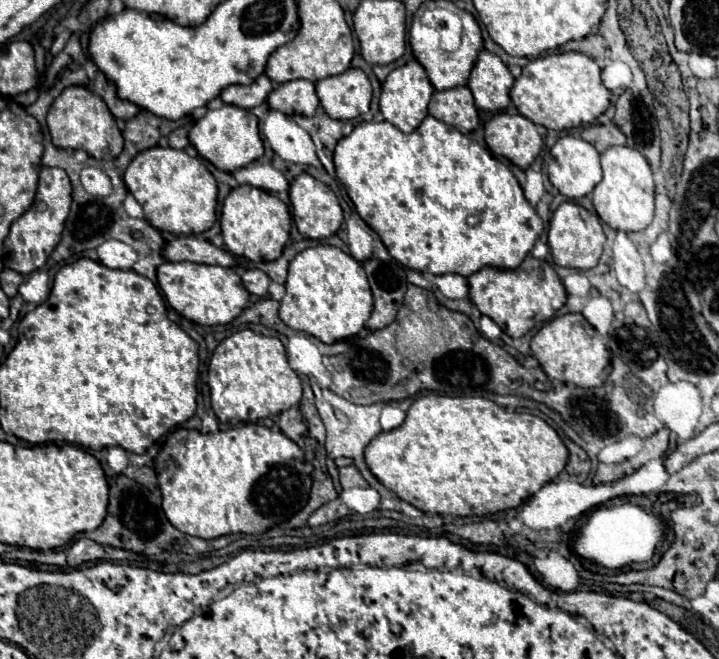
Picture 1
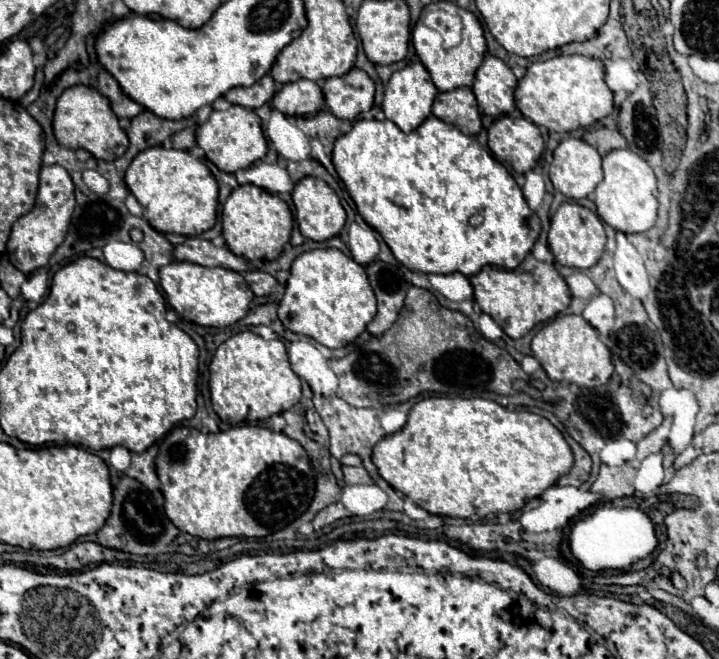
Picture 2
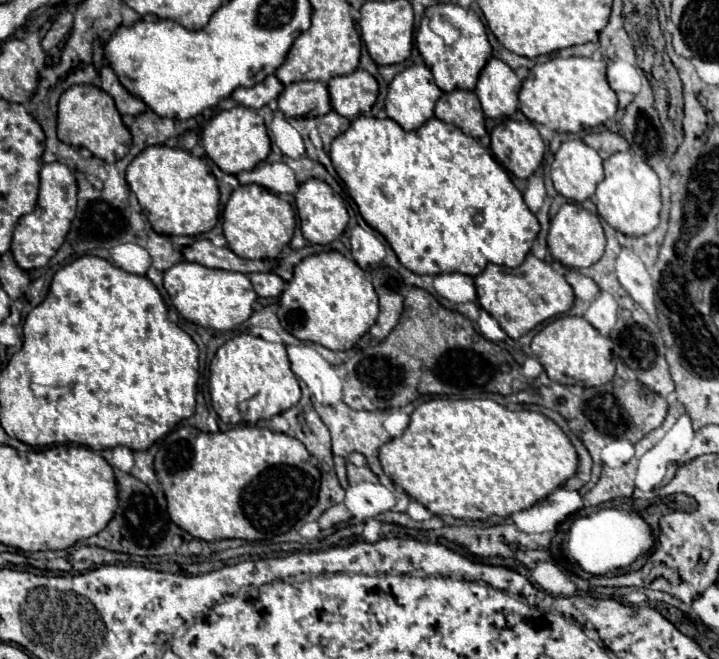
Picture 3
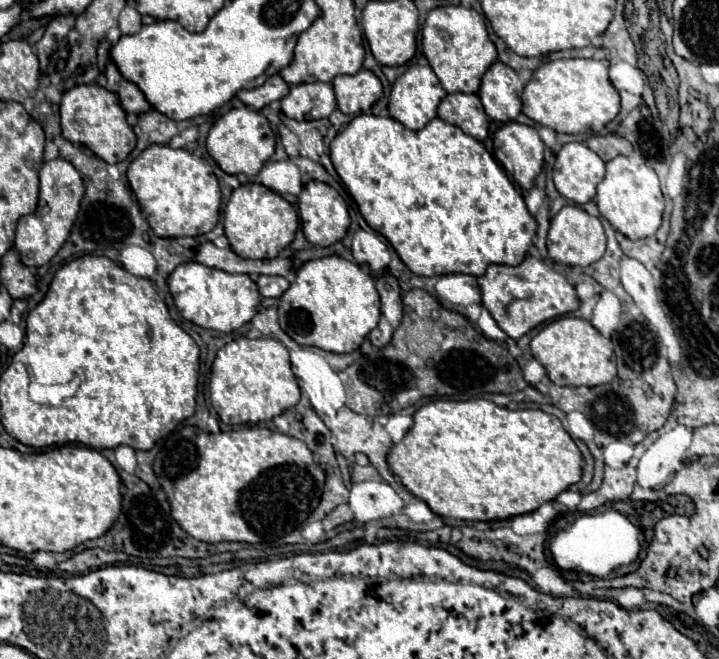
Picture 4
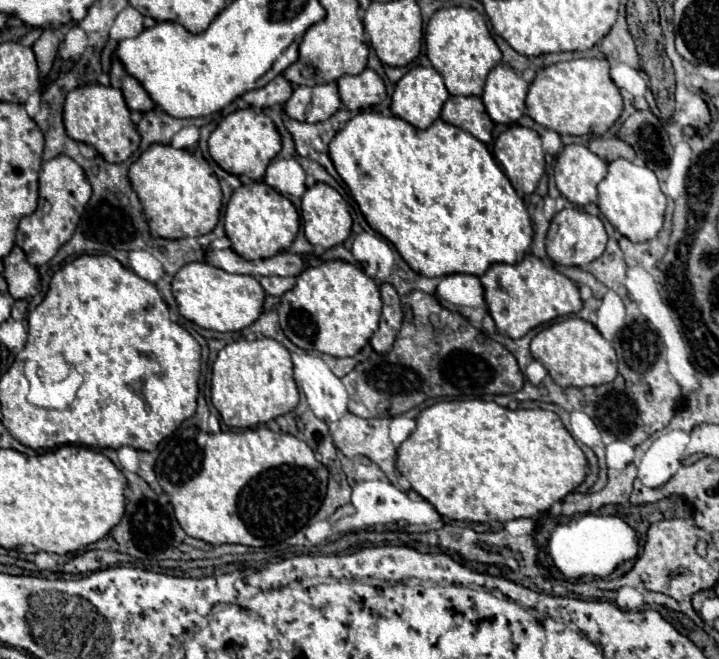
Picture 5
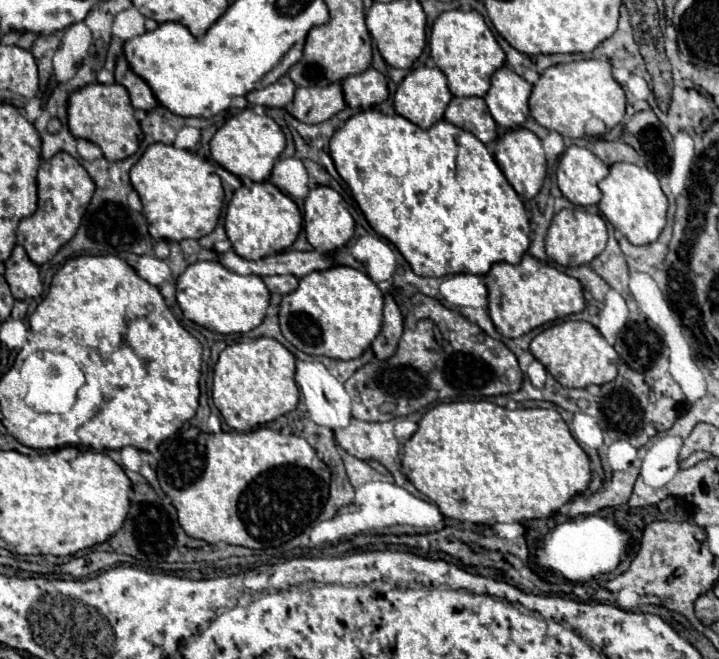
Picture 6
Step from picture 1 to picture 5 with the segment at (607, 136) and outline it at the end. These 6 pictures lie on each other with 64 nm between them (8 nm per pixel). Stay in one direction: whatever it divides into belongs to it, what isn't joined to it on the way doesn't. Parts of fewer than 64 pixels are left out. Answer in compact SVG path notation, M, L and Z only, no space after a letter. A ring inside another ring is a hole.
M592 138L590 146L588 146L594 154L598 154L604 162L612 162L616 158L626 158L632 160L636 154L632 150L630 144L626 144L620 138Z

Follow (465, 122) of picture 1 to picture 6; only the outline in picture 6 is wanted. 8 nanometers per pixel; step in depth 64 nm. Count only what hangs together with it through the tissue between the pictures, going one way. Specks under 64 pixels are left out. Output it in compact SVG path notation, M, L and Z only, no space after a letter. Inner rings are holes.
M452 98L444 120L450 124L472 132L484 144L490 144L496 138L496 122L490 118L488 108L482 98Z

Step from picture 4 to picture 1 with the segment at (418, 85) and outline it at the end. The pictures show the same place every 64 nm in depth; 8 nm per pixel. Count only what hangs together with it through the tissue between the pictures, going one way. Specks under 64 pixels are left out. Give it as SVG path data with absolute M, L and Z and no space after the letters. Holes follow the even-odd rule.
M412 60L408 64L404 64L402 68L392 70L384 84L382 84L382 94L380 94L380 112L384 116L386 122L394 124L396 128L400 128L402 132L412 132L428 114L428 102L432 96L432 84L424 72L424 68Z

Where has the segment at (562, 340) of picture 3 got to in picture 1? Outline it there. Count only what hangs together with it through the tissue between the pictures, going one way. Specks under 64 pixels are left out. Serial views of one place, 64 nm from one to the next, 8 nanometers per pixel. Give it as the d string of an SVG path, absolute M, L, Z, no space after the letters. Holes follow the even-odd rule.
M564 314L546 322L532 338L530 348L534 358L550 378L572 382L580 388L600 386L612 370L610 350L604 338L588 324L588 320L584 320L582 314Z

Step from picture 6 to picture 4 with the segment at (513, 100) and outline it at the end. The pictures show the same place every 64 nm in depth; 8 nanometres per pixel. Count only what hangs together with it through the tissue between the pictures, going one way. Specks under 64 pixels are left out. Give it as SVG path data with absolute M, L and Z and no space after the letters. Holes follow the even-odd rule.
M496 60L486 70L480 82L478 96L484 104L486 114L492 120L508 122L520 114L522 90L524 90L524 82L518 78L518 74L504 62Z

